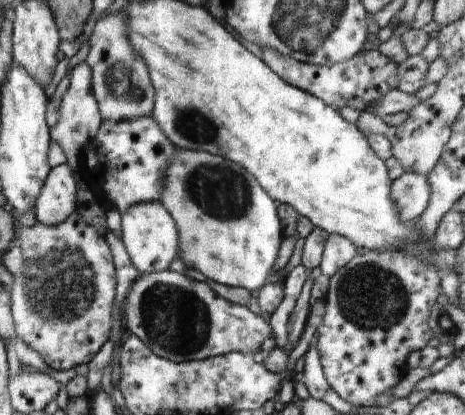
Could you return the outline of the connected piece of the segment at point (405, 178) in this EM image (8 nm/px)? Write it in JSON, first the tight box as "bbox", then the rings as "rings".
{"bbox":[393,171,430,223],"rings":[[[406,171],[393,180],[394,205],[398,205],[398,217],[402,217],[402,223],[415,223],[420,219],[428,209],[430,191],[427,175]]]}

